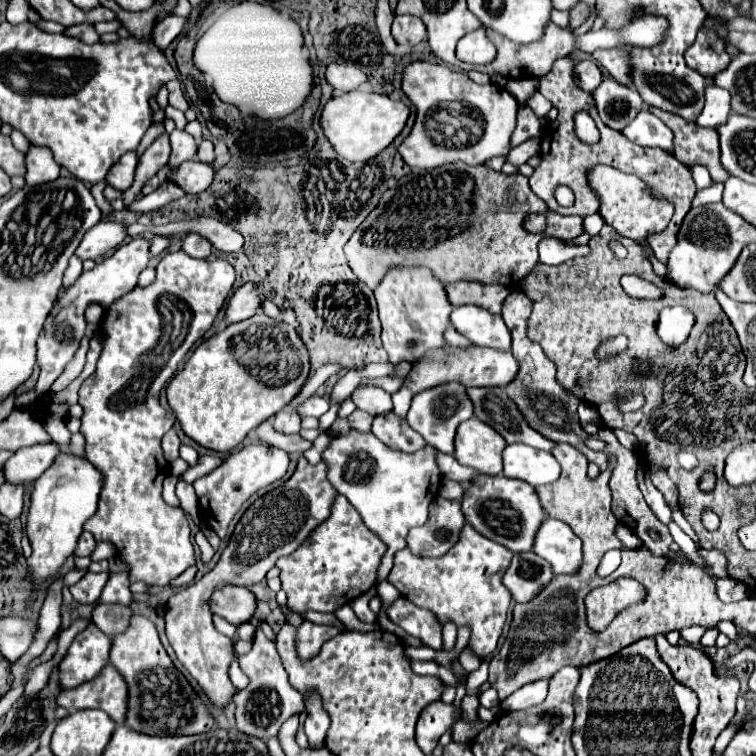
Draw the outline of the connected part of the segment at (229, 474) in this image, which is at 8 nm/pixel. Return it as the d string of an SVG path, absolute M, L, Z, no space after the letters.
M254 443L246 445L240 451L232 453L218 469L212 473L196 479L192 485L198 495L198 509L202 521L220 537L224 539L226 529L232 521L232 517L238 513L242 503L260 487L270 485L272 481L278 481L284 477L288 469L288 453L282 449L274 449L266 443Z

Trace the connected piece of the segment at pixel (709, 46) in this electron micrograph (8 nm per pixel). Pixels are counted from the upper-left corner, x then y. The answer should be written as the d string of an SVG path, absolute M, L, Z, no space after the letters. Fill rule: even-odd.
M700 31L696 43L686 51L686 63L700 75L716 75L728 67L730 55L724 49L724 41L718 35L706 35Z

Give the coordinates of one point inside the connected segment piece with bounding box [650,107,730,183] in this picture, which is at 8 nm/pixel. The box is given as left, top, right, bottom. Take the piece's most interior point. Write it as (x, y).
(693, 144)

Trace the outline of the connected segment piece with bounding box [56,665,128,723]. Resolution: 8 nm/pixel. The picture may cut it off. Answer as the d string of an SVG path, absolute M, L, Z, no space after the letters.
M108 665L104 667L104 673L100 673L98 679L94 679L92 683L84 683L76 687L76 691L62 691L56 703L66 707L68 711L102 709L116 723L122 723L126 711L126 697L128 687L124 687L124 679L120 679L120 673L112 665Z

